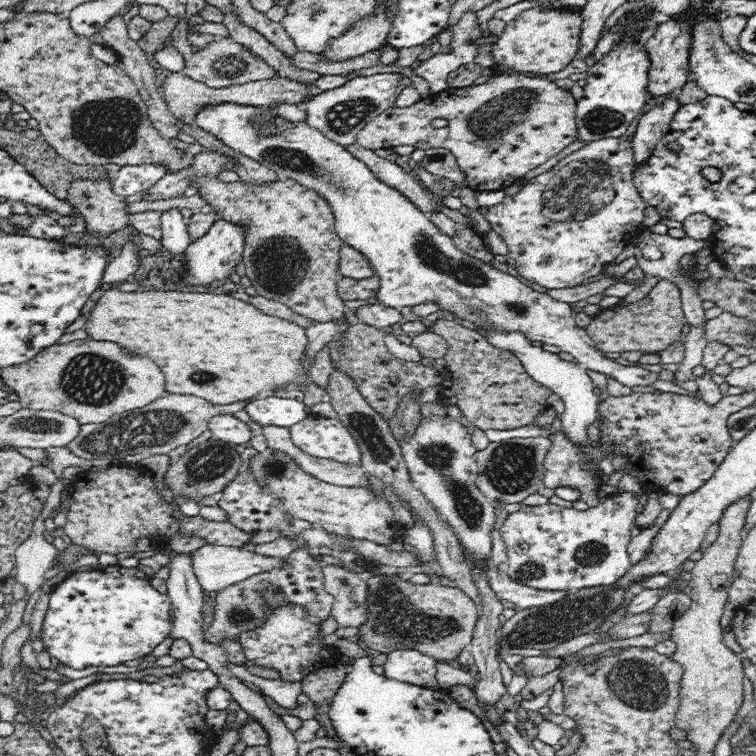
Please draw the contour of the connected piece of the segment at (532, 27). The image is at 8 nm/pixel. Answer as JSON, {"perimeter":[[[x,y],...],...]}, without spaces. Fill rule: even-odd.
{"perimeter":[[[529,7],[508,20],[504,32],[492,44],[495,65],[502,64],[515,72],[549,75],[564,70],[577,55],[582,17],[574,10]]]}

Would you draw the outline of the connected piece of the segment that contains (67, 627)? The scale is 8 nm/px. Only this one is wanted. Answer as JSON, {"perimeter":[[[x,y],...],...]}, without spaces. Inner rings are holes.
{"perimeter":[[[118,564],[92,571],[70,572],[49,593],[49,607],[40,630],[45,650],[51,657],[58,658],[60,664],[76,670],[88,666],[115,666],[120,670],[124,662],[148,656],[169,636],[173,614],[170,597],[154,589],[150,580],[151,577],[137,567],[126,568]]]}

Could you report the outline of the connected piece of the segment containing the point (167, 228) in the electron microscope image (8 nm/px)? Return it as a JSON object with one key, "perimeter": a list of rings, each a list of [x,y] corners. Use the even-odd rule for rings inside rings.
{"perimeter":[[[171,208],[162,212],[160,242],[170,254],[185,252],[193,241],[188,232],[188,221],[189,219],[180,213],[180,208]]]}

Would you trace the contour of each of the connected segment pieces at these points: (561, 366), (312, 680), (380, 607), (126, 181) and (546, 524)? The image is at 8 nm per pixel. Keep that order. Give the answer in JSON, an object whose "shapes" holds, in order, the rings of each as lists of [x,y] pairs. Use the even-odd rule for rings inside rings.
{"shapes":[[[[480,327],[480,335],[486,337],[492,347],[512,352],[535,382],[551,388],[554,394],[560,396],[566,407],[561,417],[561,430],[565,437],[576,446],[586,446],[589,442],[586,428],[592,423],[596,424],[599,416],[599,404],[602,402],[602,396],[598,396],[594,392],[595,384],[586,373],[586,368],[578,363],[563,360],[552,352],[546,352],[542,347],[533,346],[533,343],[522,332],[499,332]]],[[[337,663],[334,666],[322,667],[308,674],[301,680],[303,693],[316,706],[316,721],[326,730],[328,737],[336,737],[337,732],[331,724],[329,710],[337,690],[342,686],[347,675],[345,665]]],[[[375,574],[364,577],[367,584],[367,621],[359,626],[356,640],[361,640],[364,648],[372,654],[387,654],[396,650],[417,650],[418,652],[446,663],[455,663],[461,650],[468,648],[473,639],[480,606],[458,587],[443,586],[439,582],[413,584],[402,580],[397,574]]],[[[161,164],[124,166],[113,175],[111,187],[118,196],[134,196],[147,191],[166,173],[167,168]]],[[[622,492],[584,511],[546,503],[510,513],[499,528],[507,549],[508,576],[524,586],[550,591],[616,584],[633,565],[627,547],[639,501],[636,493]]]]}

